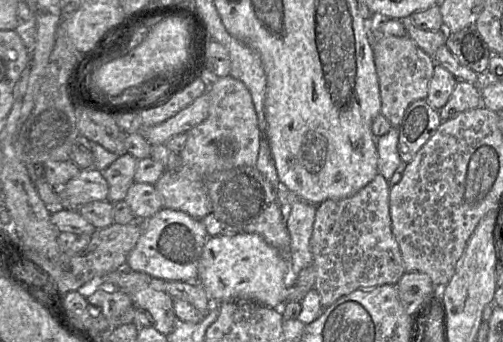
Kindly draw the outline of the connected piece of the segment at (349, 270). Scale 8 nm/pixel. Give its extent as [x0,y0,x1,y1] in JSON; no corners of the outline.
[310,173,405,309]

